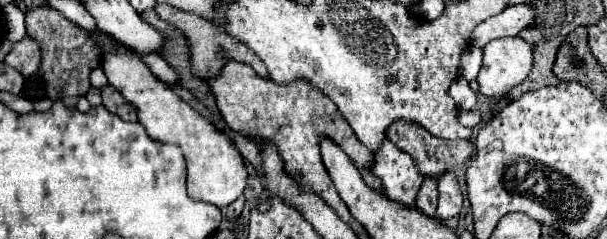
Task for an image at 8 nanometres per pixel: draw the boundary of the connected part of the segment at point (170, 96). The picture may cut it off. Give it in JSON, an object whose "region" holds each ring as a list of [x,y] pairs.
{"region":[[[124,47],[104,55],[102,69],[108,77],[108,83],[114,89],[118,89],[130,105],[134,105],[138,121],[146,127],[148,135],[160,143],[174,141],[182,149],[188,169],[186,185],[188,195],[192,199],[208,201],[216,207],[226,207],[242,195],[248,171],[244,167],[242,155],[228,139],[228,135],[224,135],[214,125],[210,125],[202,115],[198,115],[198,111],[194,111],[166,83],[162,83],[140,57],[128,53]]]}

